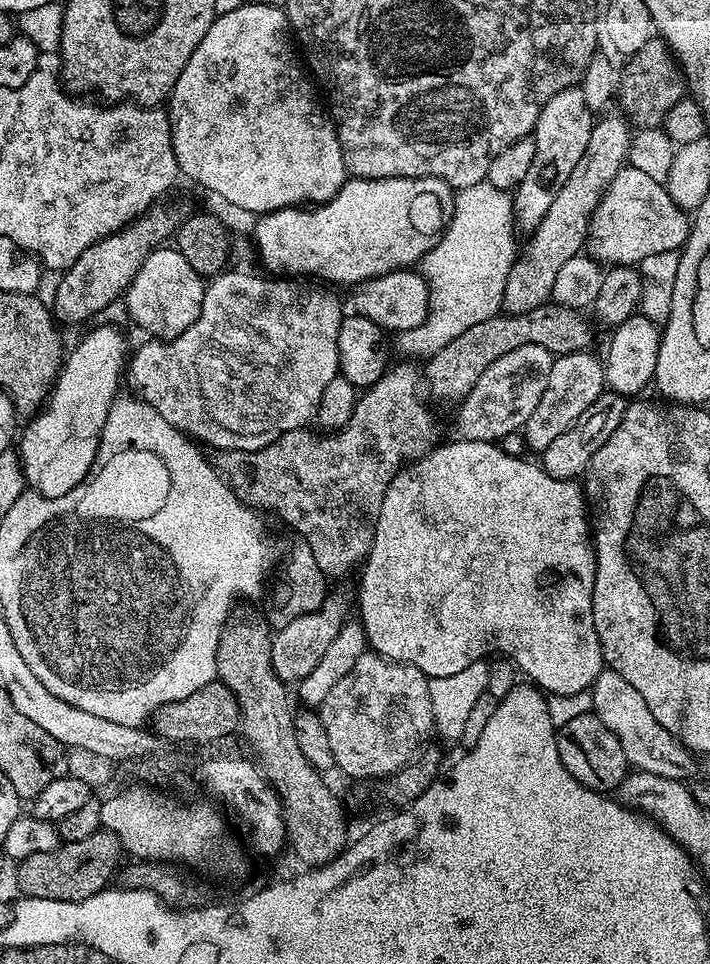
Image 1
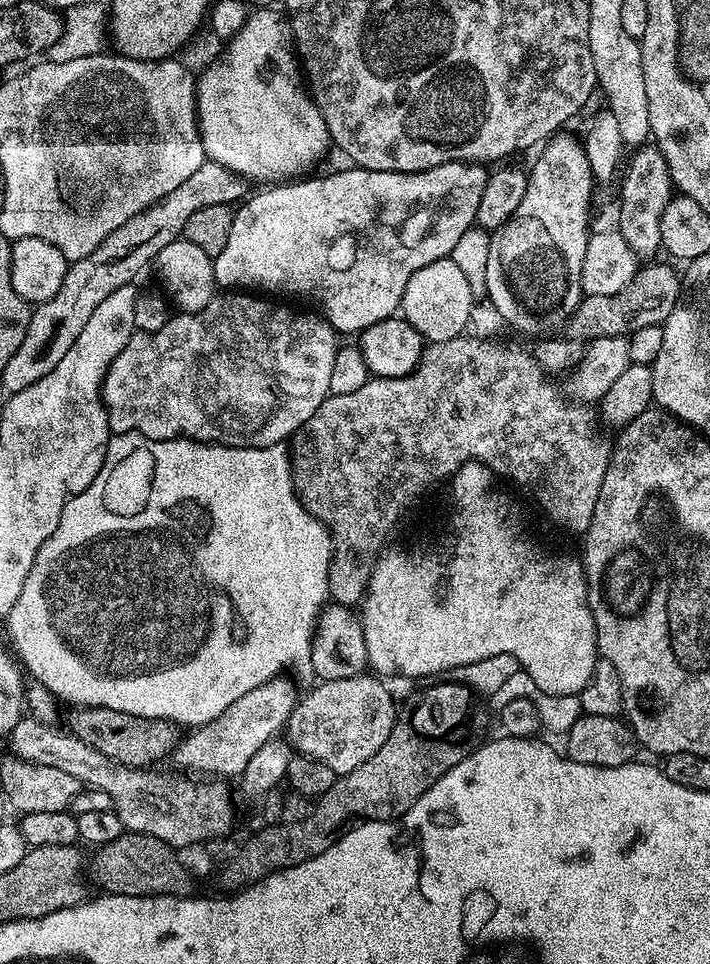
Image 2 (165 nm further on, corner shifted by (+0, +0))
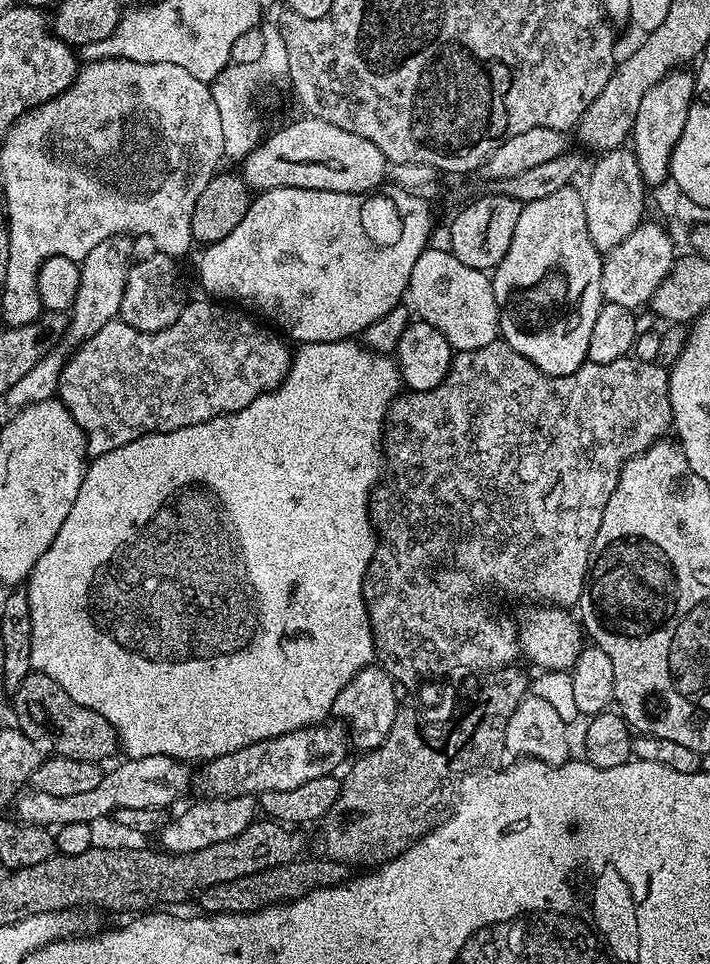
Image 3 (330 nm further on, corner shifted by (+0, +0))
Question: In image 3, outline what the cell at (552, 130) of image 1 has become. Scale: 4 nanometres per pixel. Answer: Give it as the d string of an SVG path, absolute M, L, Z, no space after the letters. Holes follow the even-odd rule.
M569 186L562 190L554 190L554 194L548 195L547 198L538 198L534 202L521 207L518 214L518 226L514 226L514 238L510 238L510 250L506 250L502 262L497 264L491 273L494 298L500 307L499 335L502 337L503 343L509 344L514 350L518 350L518 354L522 354L527 360L534 362L534 366L538 366L540 370L551 376L574 374L574 370L578 370L588 360L590 334L594 330L594 322L598 322L600 306L604 300L604 292L600 289L604 261L601 252L594 246L594 242L590 238L590 230L586 226L586 206L584 205L583 195L577 189L575 192L574 189L575 187Z

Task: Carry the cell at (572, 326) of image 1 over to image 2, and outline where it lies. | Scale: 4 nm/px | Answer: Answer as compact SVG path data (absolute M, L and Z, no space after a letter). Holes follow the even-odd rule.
M648 262L637 271L636 277L618 294L598 294L597 296L584 296L576 308L575 314L568 319L566 332L569 337L591 342L600 338L610 338L611 336L629 337L638 330L643 330L646 326L661 326L666 318L674 310L674 306L679 304L682 295L682 276L678 271L671 268L673 265L660 264L661 262Z

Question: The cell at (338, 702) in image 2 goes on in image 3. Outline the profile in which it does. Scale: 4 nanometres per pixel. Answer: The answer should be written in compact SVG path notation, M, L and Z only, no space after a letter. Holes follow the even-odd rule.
M321 722L299 728L269 740L259 740L237 752L209 760L203 765L204 777L200 788L205 797L259 797L274 790L294 790L302 782L314 782L314 778L333 775L336 767L348 756L350 736L340 722Z

